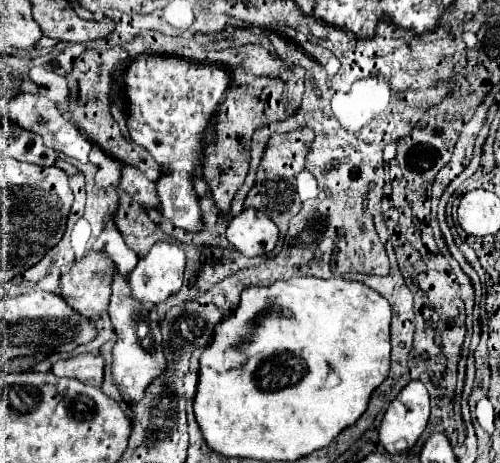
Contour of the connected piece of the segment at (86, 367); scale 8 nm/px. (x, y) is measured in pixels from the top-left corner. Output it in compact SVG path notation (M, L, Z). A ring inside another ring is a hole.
M78 354L66 360L58 360L52 366L52 372L56 376L76 378L82 384L100 388L102 378L104 378L104 358L100 354Z

